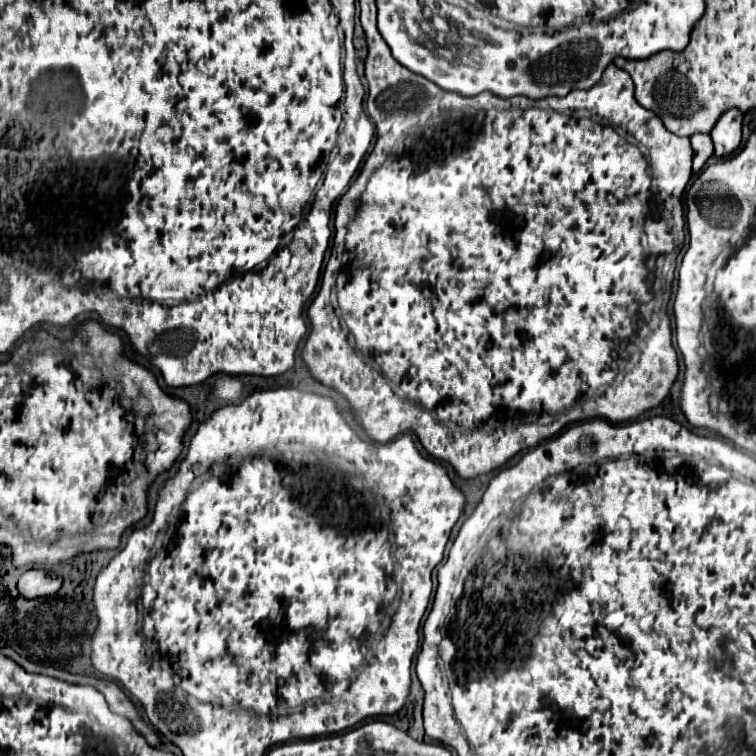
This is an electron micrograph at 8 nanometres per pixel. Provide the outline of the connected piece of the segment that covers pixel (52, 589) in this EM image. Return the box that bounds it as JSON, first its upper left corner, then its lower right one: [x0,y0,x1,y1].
[18,569,62,599]

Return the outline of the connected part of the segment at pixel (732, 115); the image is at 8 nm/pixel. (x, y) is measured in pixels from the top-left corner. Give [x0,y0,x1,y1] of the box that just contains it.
[710,109,744,159]

